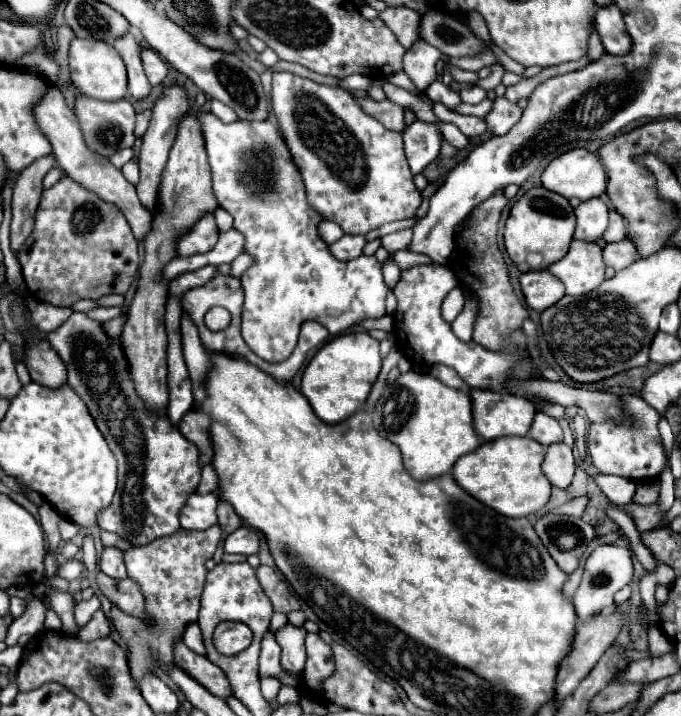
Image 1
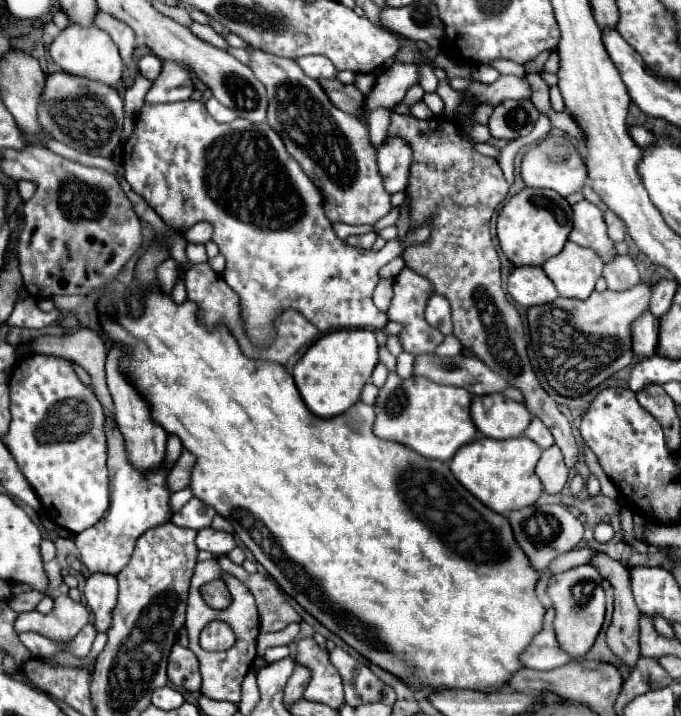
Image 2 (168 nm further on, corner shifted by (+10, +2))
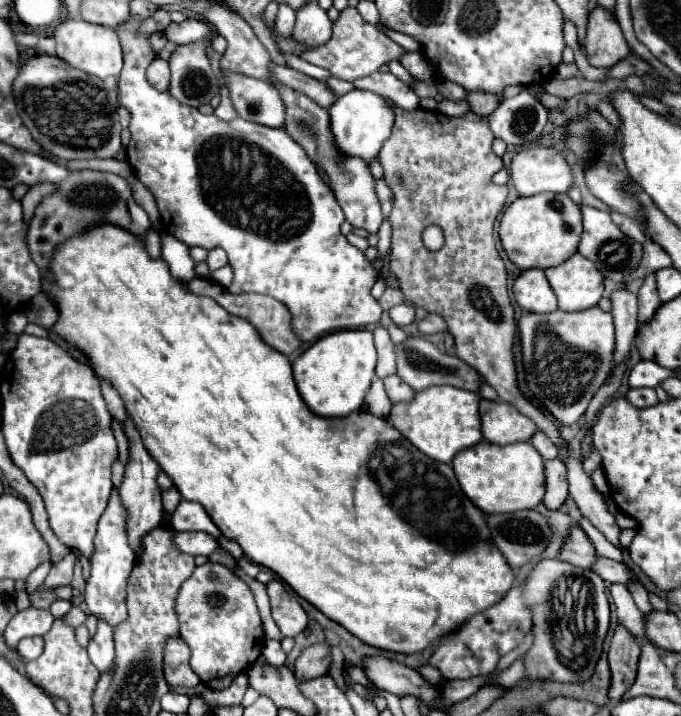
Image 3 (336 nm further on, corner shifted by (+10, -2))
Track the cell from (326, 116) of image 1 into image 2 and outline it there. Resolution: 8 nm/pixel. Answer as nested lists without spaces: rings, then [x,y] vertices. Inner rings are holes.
[[[253,46],[247,50],[251,70],[267,88],[267,124],[281,134],[289,154],[293,154],[305,174],[317,182],[317,188],[325,198],[327,218],[331,222],[373,226],[379,218],[389,214],[391,196],[385,194],[385,188],[381,186],[381,174],[377,174],[377,152],[369,142],[367,124],[361,118],[349,116],[331,106],[317,80],[305,76],[297,62],[277,58]]]

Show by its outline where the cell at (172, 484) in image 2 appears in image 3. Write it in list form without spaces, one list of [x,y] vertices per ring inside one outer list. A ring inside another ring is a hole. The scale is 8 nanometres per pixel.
[[[177,488],[165,490],[165,492],[163,492],[163,508],[165,508],[165,512],[167,512],[167,514],[173,514],[173,510],[175,510],[177,504],[179,504],[179,500],[181,500],[181,494],[177,492]]]

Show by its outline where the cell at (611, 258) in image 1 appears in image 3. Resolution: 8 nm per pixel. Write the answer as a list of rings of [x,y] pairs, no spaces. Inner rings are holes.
[[[619,286],[611,292],[611,314],[615,318],[615,334],[617,334],[617,350],[615,364],[629,354],[629,346],[637,334],[637,296],[627,288]]]

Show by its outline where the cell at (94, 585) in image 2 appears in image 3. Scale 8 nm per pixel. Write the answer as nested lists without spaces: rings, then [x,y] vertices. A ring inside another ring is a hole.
[[[99,620],[97,622],[97,632],[95,636],[89,640],[89,646],[87,646],[87,652],[89,652],[89,658],[91,662],[101,670],[109,670],[113,666],[113,658],[115,658],[115,648],[113,648],[113,628]]]

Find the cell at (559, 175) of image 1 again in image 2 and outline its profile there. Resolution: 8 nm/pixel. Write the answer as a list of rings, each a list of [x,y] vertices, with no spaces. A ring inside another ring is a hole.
[[[547,136],[533,146],[521,160],[521,178],[531,188],[551,188],[561,196],[579,192],[587,182],[587,168],[577,148],[561,136]]]

